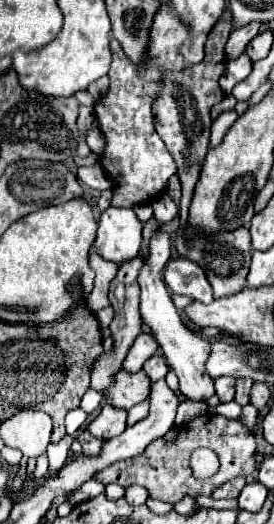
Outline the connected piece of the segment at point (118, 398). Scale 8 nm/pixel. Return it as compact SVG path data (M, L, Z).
M119 370L115 374L113 384L105 390L105 402L115 408L129 410L135 404L149 398L149 386L151 386L151 382L145 376L145 372L131 374L131 372Z

